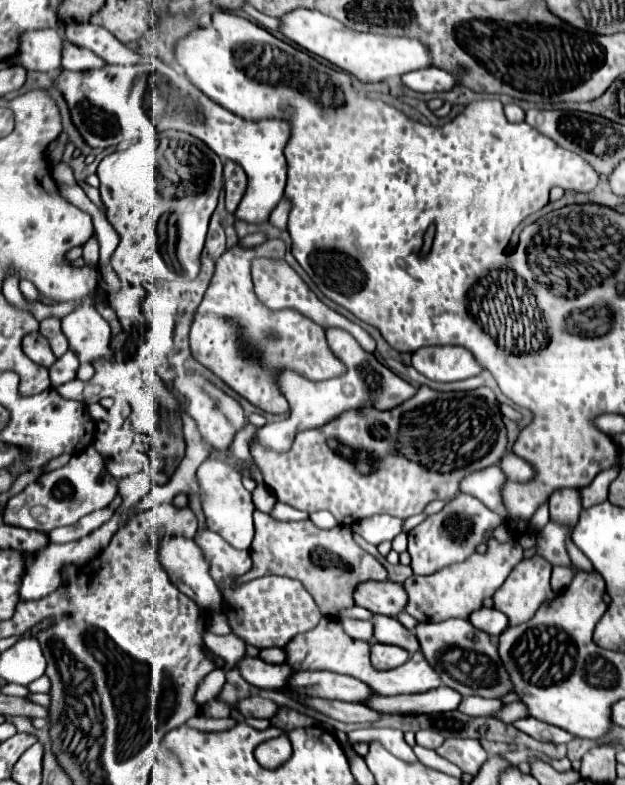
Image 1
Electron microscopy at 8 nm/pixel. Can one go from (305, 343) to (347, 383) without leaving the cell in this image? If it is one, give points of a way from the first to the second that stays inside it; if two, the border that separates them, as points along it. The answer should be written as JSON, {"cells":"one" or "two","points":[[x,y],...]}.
{"cells":"two","points":[[280,374],[281,371],[292,371],[306,378],[306,380],[321,382],[337,378],[345,373],[346,367],[344,363],[328,346],[326,329]]}

